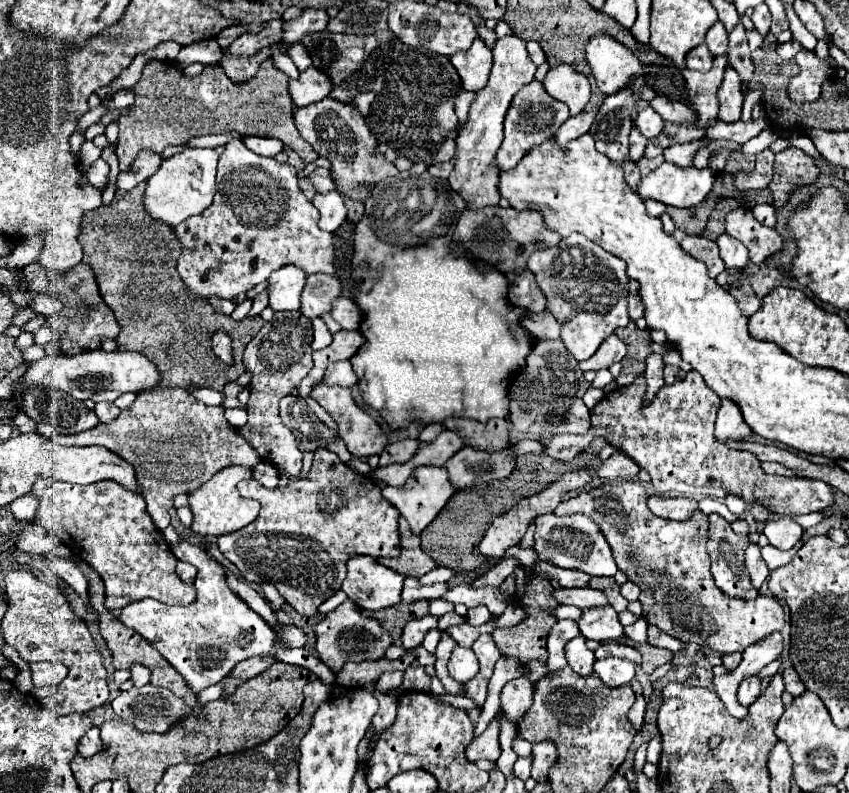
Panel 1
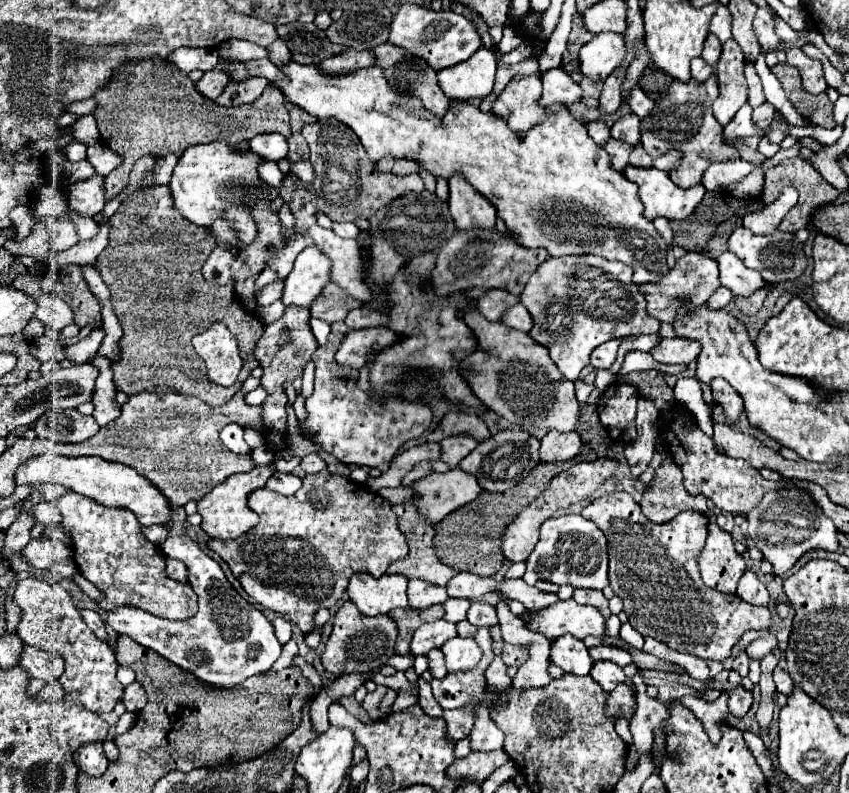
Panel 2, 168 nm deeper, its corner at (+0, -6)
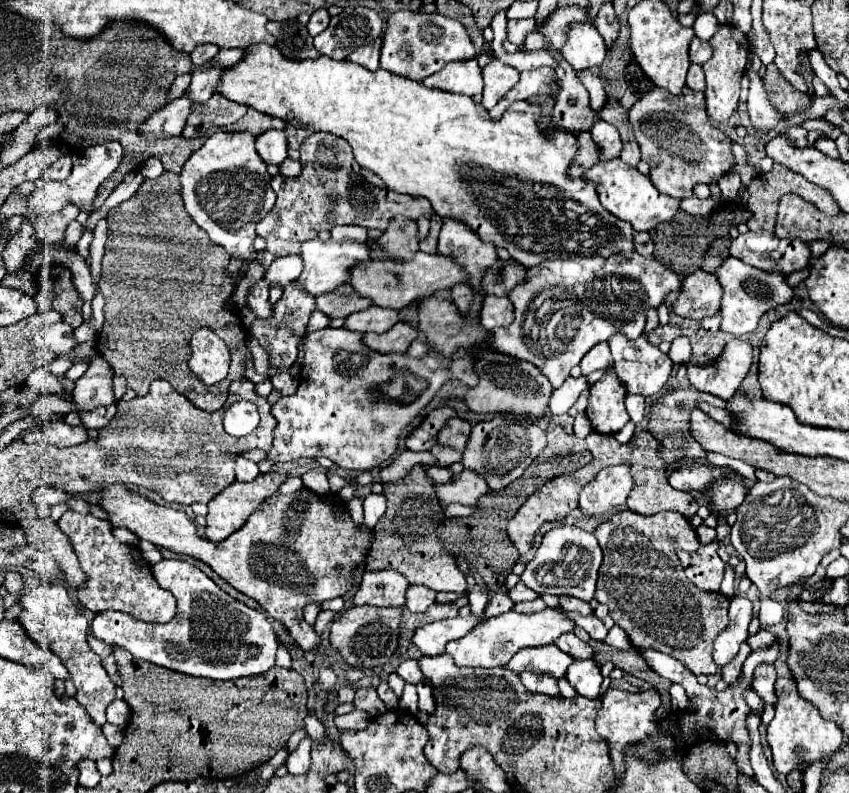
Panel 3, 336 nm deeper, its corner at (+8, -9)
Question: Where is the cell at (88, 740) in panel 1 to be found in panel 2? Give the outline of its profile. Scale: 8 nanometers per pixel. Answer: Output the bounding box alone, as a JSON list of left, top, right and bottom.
[74,742,108,776]

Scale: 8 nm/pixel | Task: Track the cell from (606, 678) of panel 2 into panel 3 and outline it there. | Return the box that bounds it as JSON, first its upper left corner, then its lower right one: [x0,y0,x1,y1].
[566,659,602,699]

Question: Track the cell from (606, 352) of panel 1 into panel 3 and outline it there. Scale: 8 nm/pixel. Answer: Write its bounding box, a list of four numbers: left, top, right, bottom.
[580,343,614,375]

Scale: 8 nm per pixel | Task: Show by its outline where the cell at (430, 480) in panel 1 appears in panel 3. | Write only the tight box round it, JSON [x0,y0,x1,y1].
[434,469,490,513]

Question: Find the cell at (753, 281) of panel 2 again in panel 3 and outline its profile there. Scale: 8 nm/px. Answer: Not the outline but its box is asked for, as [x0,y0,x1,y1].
[716,257,792,335]

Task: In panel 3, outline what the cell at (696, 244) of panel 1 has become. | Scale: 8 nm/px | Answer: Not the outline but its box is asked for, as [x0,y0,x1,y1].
[672,269,722,321]

